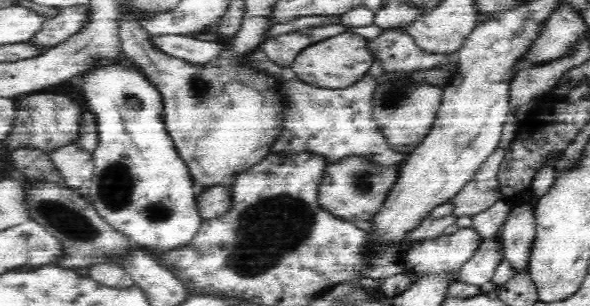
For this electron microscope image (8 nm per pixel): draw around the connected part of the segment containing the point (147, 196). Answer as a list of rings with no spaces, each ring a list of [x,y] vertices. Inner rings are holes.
[[[119,61],[99,65],[97,69],[85,73],[81,89],[89,103],[89,111],[97,120],[98,131],[97,147],[92,153],[95,167],[88,189],[89,202],[113,229],[123,232],[139,250],[158,255],[159,252],[165,253],[186,245],[203,221],[196,206],[199,190],[189,173],[187,162],[177,153],[175,141],[164,124],[164,100],[159,89],[145,76],[143,68],[139,73],[137,69],[123,67]],[[131,97],[135,97],[141,107],[127,107],[127,99]]]

